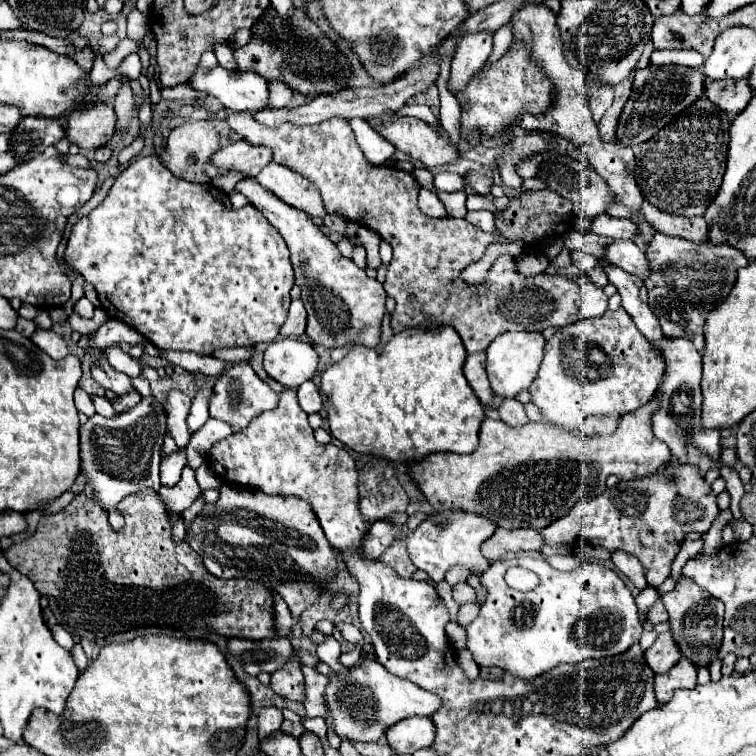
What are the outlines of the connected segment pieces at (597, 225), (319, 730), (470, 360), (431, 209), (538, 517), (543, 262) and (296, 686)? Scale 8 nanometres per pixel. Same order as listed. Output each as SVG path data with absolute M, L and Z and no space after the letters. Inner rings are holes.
M607 213L597 215L591 221L591 233L607 235L613 239L637 239L637 227L631 219L617 219Z
M303 717L301 723L303 723L303 727L305 727L307 731L313 731L315 735L319 735L321 741L323 741L323 745L327 743L327 725L325 725L325 719L321 719L321 717L317 717L317 719Z
M473 353L473 355L467 355L467 361L465 361L465 379L467 383L471 385L471 389L475 391L475 395L479 397L479 401L483 405L491 405L491 399L493 399L493 391L489 387L489 381L487 381L487 373L485 373L485 357L483 353Z
M425 187L419 191L419 209L429 217L445 217L447 215L445 205L441 203L439 195Z
M659 395L639 407L639 411L619 417L619 425L611 435L595 433L591 437L563 431L563 427L545 421L509 427L501 419L485 419L479 447L473 453L433 453L415 463L411 473L419 489L423 485L423 495L435 511L459 507L479 513L505 529L543 529L567 515L581 499L587 501L601 495L607 475L617 475L623 481L645 477L671 459L669 447L651 435L651 415L657 409Z
M526 254L516 258L517 270L525 277L532 277L545 272L549 266L549 259L543 255Z
M293 653L291 659L275 673L271 673L271 689L293 701L303 703L305 699L305 679L303 679L303 663L299 653Z

